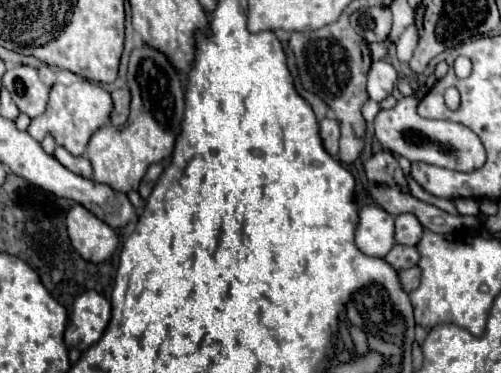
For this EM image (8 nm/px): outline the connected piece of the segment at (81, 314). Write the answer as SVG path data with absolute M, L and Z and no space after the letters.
M96 290L84 292L74 300L72 318L64 332L66 346L86 350L96 340L100 340L110 318L112 318L110 302Z

